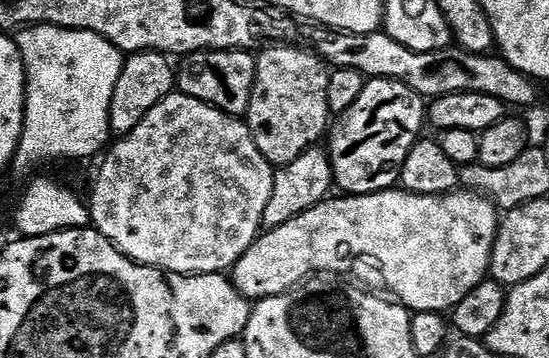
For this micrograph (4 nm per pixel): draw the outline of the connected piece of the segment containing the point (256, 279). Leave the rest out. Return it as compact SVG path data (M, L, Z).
M390 190L372 192L366 196L341 194L338 197L338 200L326 198L311 210L279 226L262 231L254 239L252 246L231 269L233 284L250 302L283 294L288 288L294 288L296 284L314 274L336 273L337 267L347 263L352 256L366 256L367 259L374 260L386 286L394 292L392 295L413 314L448 313L489 276L493 243L497 237L499 209L486 196L464 190L445 192L442 196Z

